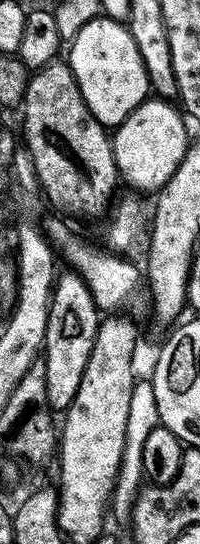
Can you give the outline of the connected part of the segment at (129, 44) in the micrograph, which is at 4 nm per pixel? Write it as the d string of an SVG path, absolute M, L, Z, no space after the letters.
M96 17L70 40L69 51L70 47L71 72L81 89L81 97L85 97L85 105L89 105L89 113L97 117L102 127L119 127L149 95L146 67L129 27L118 19Z

